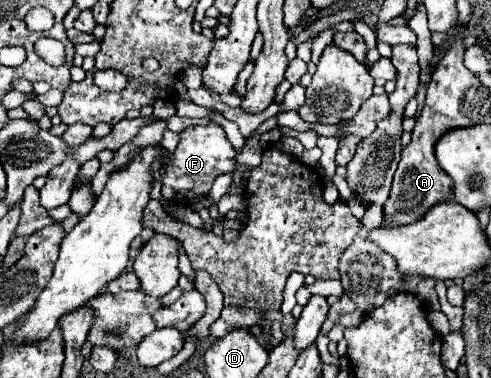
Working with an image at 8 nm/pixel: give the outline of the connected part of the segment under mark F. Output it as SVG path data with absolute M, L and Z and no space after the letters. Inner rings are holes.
M207 123L207 125L197 125L185 129L185 133L179 135L179 145L173 153L167 153L167 165L165 165L165 175L161 179L161 195L169 203L177 205L193 205L199 199L207 197L211 191L211 185L217 175L231 173L235 169L235 149L225 137L225 131L217 123Z

